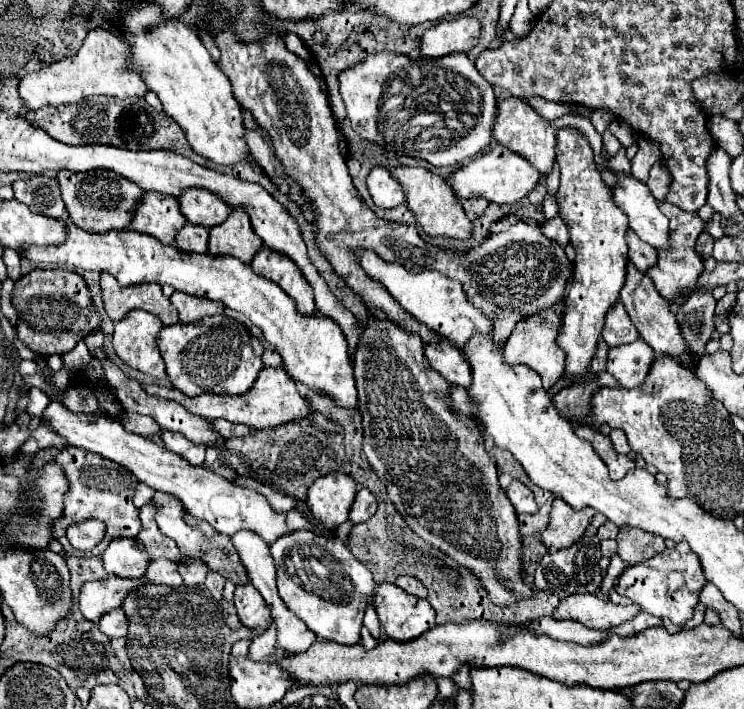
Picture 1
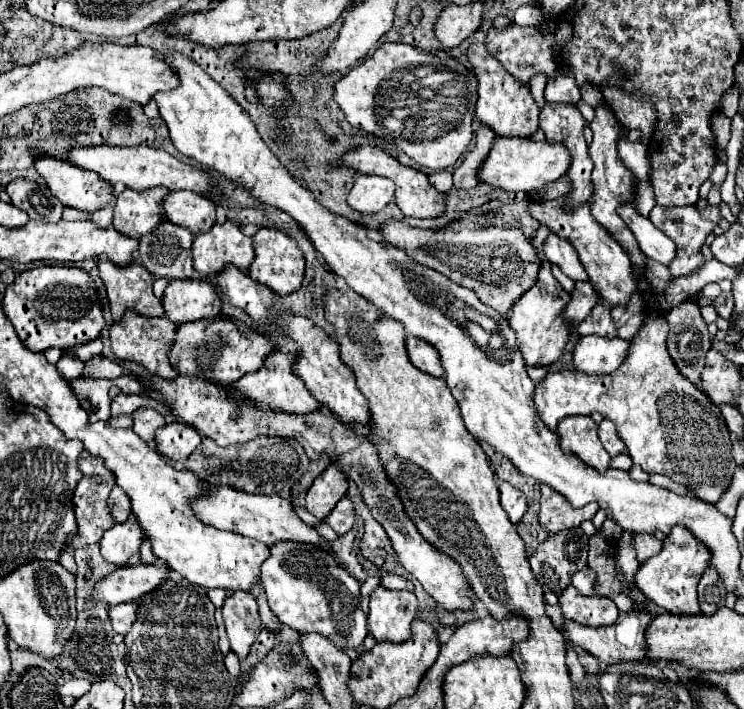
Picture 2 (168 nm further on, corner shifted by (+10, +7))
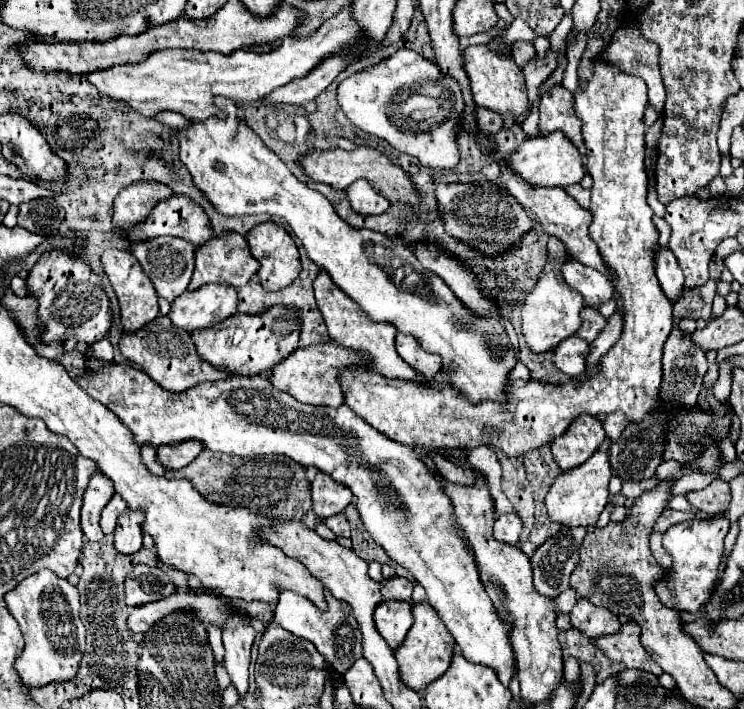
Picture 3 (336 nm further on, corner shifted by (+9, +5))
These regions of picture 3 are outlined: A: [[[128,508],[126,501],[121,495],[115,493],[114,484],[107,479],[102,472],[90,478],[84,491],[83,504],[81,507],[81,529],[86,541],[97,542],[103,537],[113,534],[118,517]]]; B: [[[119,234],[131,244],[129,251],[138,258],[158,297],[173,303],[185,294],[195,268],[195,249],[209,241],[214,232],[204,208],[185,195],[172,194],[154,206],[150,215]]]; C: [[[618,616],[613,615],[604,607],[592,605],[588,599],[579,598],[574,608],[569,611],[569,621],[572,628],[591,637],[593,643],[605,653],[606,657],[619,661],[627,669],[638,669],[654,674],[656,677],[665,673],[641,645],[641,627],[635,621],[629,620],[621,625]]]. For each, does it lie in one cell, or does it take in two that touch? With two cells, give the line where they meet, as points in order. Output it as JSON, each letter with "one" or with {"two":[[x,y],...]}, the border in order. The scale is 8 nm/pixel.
{"A":{"two":[[115,494],[109,499],[99,514],[98,525],[105,535]]},"B":{"two":[[131,244],[157,236],[170,235],[185,238],[197,247]]},"C":{"two":[[621,625],[615,632],[598,636],[593,640]]}}

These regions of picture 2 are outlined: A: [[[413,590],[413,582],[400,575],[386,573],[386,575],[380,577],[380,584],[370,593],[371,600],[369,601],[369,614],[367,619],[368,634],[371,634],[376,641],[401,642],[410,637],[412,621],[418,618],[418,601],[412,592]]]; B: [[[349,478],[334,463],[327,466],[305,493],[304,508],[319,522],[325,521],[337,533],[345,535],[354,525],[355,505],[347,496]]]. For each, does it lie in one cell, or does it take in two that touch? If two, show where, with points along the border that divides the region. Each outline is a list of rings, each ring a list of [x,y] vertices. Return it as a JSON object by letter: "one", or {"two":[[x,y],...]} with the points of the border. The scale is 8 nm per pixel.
{"A":{"two":[[379,584],[386,588],[404,589],[411,592]]},"B":{"two":[[346,494],[334,505],[325,520]]}}

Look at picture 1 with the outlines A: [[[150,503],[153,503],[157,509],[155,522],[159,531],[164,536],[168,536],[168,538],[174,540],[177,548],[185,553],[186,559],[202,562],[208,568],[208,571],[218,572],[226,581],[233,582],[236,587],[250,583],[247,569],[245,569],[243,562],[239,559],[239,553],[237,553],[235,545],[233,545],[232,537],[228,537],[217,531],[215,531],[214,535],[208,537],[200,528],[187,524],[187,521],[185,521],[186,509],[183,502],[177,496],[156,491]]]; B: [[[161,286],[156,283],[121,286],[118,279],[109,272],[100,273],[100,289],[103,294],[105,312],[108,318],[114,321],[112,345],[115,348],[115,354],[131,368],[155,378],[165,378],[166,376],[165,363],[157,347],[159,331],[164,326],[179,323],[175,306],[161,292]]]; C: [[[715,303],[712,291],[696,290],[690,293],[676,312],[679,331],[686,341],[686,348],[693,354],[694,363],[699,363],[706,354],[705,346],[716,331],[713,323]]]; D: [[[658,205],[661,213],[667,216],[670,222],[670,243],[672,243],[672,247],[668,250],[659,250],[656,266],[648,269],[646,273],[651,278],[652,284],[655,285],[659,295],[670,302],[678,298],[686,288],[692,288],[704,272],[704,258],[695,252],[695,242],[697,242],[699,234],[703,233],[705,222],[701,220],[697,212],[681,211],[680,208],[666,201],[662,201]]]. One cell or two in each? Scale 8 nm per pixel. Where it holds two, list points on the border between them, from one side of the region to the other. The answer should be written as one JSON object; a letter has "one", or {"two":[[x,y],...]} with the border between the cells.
{"A":"one","B":{"two":[[114,322],[121,320],[131,309],[140,308],[150,311],[164,325]]},"C":"one","D":"one"}

